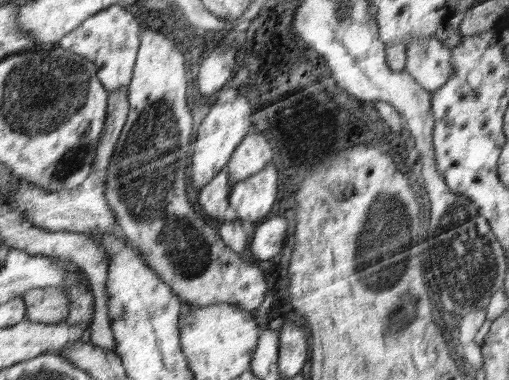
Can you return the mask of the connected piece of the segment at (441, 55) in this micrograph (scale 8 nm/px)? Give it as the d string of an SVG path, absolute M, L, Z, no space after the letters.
M434 36L407 44L405 70L431 93L442 88L455 71L451 49Z

